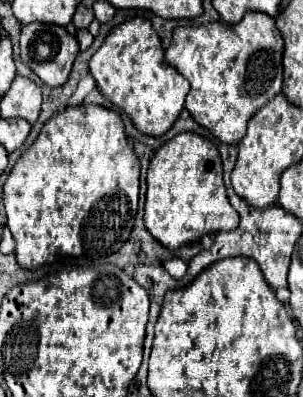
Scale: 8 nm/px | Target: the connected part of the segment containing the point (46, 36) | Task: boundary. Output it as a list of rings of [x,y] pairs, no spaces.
[[[32,22],[28,26],[22,26],[22,36],[20,36],[20,58],[40,76],[44,84],[50,88],[62,86],[68,80],[68,74],[72,70],[74,58],[78,54],[78,40],[66,32],[62,26],[54,24],[42,24],[42,22]]]

